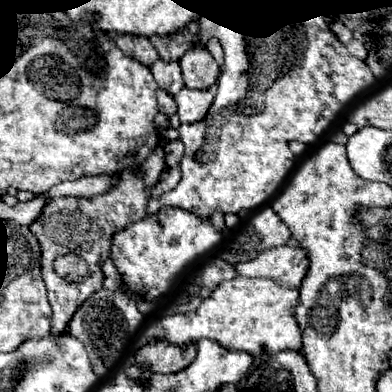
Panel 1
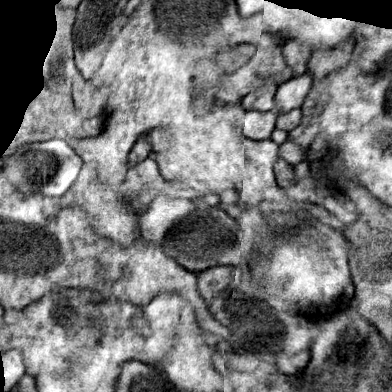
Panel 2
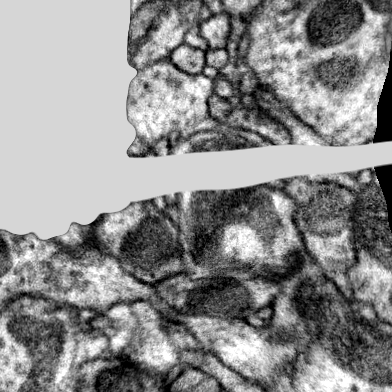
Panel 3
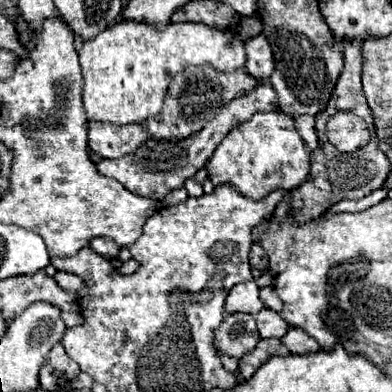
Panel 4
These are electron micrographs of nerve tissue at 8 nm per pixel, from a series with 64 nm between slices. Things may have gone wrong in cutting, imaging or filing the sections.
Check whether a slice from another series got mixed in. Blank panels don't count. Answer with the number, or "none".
none

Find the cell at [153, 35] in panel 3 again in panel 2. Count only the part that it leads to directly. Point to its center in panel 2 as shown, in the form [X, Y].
[244, 79]

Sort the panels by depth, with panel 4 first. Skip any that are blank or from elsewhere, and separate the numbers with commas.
4, 1, 2, 3

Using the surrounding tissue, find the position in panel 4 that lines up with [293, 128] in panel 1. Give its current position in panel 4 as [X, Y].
[139, 287]

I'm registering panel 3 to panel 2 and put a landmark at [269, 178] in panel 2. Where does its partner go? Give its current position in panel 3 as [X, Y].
[202, 110]

